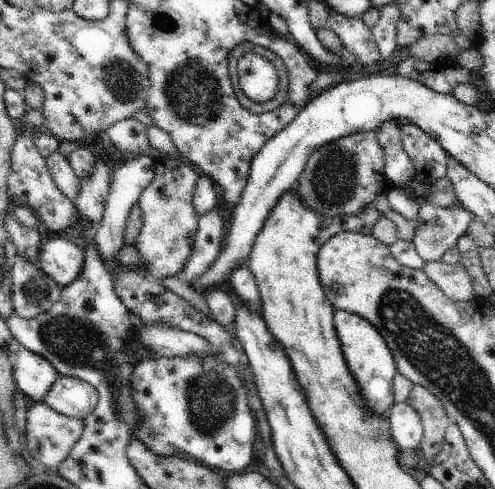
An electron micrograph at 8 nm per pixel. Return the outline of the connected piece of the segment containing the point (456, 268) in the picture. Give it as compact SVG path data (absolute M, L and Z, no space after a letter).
M441 260L425 261L423 271L453 301L469 301L475 297L469 270L462 263L448 264Z

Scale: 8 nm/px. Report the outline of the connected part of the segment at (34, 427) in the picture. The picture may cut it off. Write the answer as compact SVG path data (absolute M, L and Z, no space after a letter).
M30 403L27 410L26 438L32 456L48 467L48 471L56 472L58 466L70 454L72 447L82 436L85 419L72 418L50 408L46 403Z

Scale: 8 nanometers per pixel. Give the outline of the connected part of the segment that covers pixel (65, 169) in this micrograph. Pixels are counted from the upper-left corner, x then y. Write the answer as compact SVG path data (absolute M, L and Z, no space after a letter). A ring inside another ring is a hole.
M56 150L50 156L47 156L47 169L53 176L55 185L58 190L65 194L73 203L79 197L79 190L81 188L81 180L75 175L71 169L68 159L63 154Z

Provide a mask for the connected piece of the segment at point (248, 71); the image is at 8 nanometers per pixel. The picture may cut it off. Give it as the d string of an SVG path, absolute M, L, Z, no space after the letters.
M248 53L238 61L237 74L242 92L254 102L271 101L277 93L277 70L260 55Z

